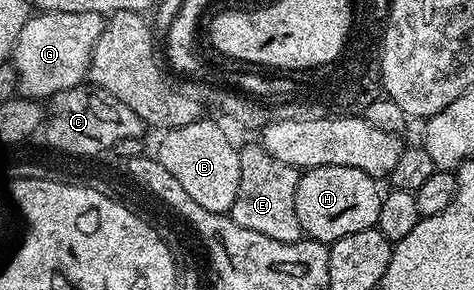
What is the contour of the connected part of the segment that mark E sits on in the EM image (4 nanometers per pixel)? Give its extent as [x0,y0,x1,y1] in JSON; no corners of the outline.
[230,144,305,242]

